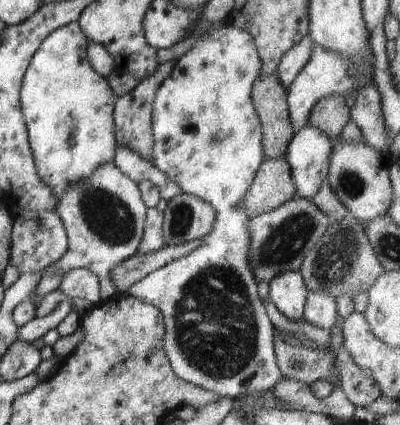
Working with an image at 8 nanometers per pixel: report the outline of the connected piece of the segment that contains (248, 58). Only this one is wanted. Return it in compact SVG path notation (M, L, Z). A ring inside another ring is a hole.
M225 19L226 24L219 25L219 27L211 27L207 29L197 43L181 57L174 61L174 69L170 75L159 85L156 91L156 97L152 104L152 135L154 140L152 165L163 175L176 183L184 194L190 194L205 202L208 202L213 210L215 210L215 222L211 232L202 239L202 243L194 251L191 251L182 259L175 259L167 266L160 268L158 271L152 272L148 277L142 281L135 283L129 289L127 294L129 297L141 299L146 303L151 303L157 307L163 315L165 334L163 339L163 348L165 356L169 361L172 371L181 379L189 384L194 384L196 387L202 388L206 391L211 391L217 396L225 398L239 398L244 394L251 394L252 392L265 392L275 388L276 384L284 381L284 376L281 374L277 366L276 354L274 351L274 326L272 325L266 313L266 308L259 296L258 280L254 277L254 272L250 267L250 250L251 250L251 235L250 224L253 219L247 212L244 200L250 193L255 175L258 175L259 167L266 159L263 152L262 143L262 124L260 123L257 111L252 103L252 90L255 81L262 69L262 62L259 58L257 49L251 40L251 37L242 30L236 29L230 25L229 20Z

